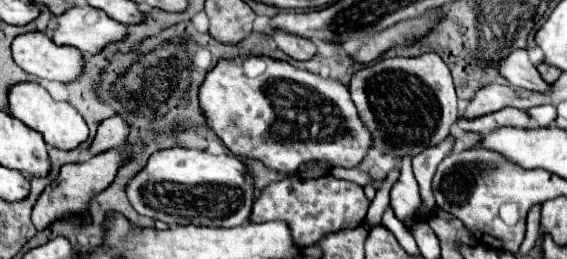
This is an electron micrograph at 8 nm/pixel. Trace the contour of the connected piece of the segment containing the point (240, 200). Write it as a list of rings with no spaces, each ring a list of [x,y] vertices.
[[[163,149],[149,157],[149,163],[127,185],[129,203],[139,215],[159,219],[167,225],[235,227],[249,223],[255,201],[253,175],[235,155],[211,155],[197,149]]]

